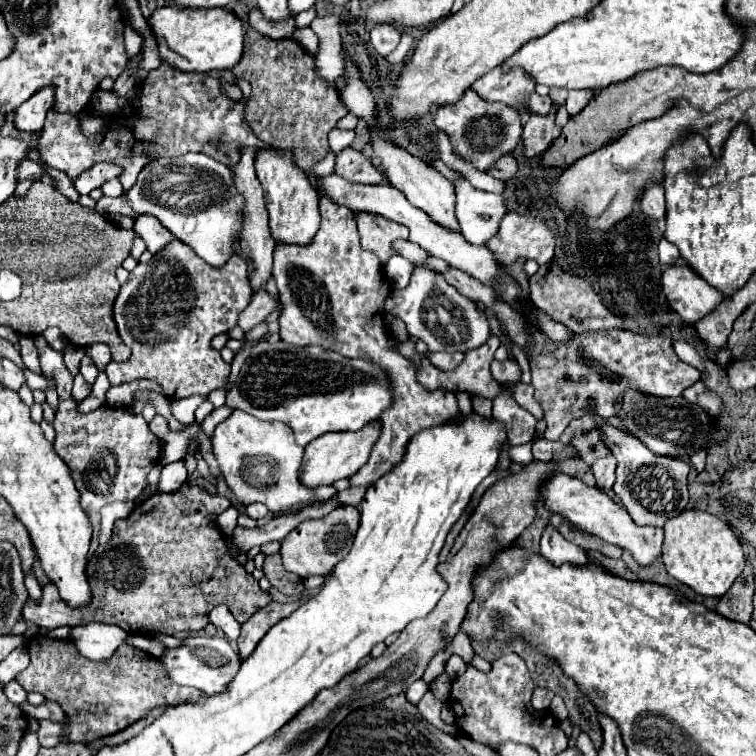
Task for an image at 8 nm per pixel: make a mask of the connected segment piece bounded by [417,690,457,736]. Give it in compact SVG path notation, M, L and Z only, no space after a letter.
M428 690L424 697L417 704L420 714L426 721L441 731L456 736L457 731L453 725L446 725L441 719L442 703L436 699L431 690Z

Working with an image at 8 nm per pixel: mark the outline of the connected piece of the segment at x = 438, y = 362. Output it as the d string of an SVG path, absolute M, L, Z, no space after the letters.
M424 353L424 357L436 369L440 369L440 371L452 371L452 369L456 369L462 363L464 353L452 353L452 355L448 355L448 353Z

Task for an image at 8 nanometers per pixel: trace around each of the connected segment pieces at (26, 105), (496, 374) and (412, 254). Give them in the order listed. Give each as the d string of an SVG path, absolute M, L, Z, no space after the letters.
M42 87L32 95L28 101L24 101L16 109L16 127L22 131L40 131L44 125L46 111L54 105L54 89L52 87Z
M506 359L506 361L492 361L492 377L498 383L516 383L520 379L520 367L514 359Z
M396 239L396 241L392 243L392 249L394 249L398 255L402 255L404 259L412 261L412 263L426 261L426 259L430 257L430 253L428 253L424 247L416 245L416 243L412 243L412 241L404 241L404 239Z

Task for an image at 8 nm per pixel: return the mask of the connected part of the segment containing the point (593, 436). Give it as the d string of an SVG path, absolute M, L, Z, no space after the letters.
M590 429L590 431L578 431L572 439L572 447L580 453L580 457L592 465L596 459L604 457L608 453L608 447L602 443L600 431Z

